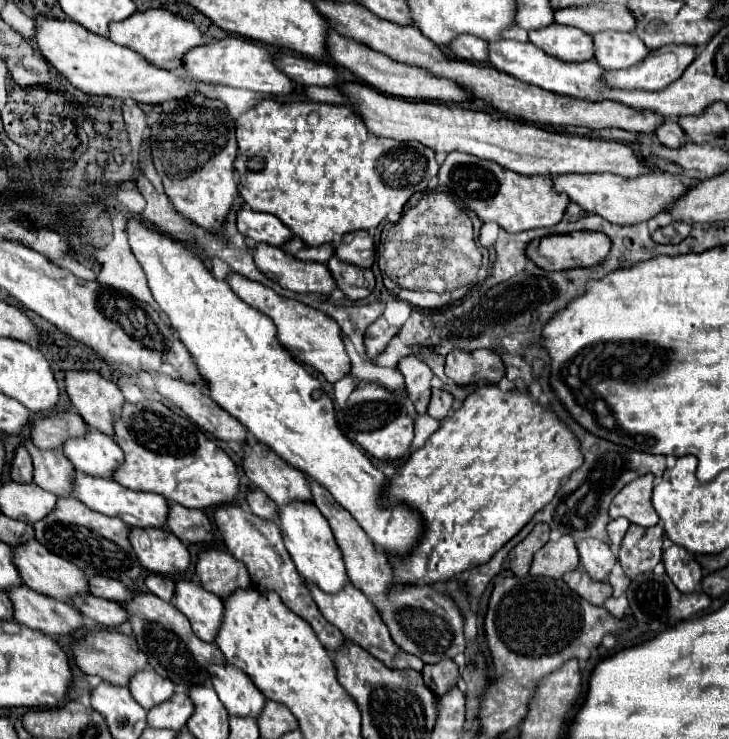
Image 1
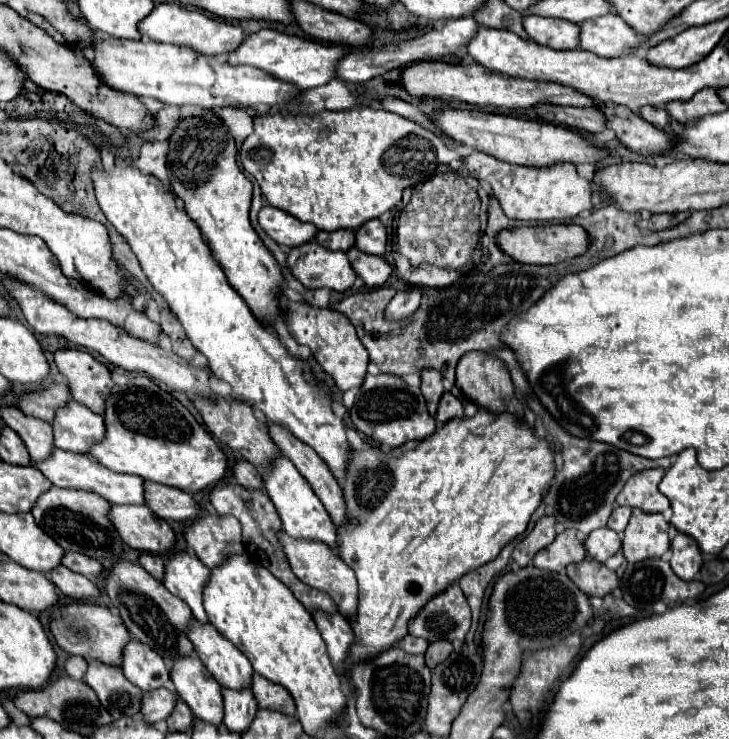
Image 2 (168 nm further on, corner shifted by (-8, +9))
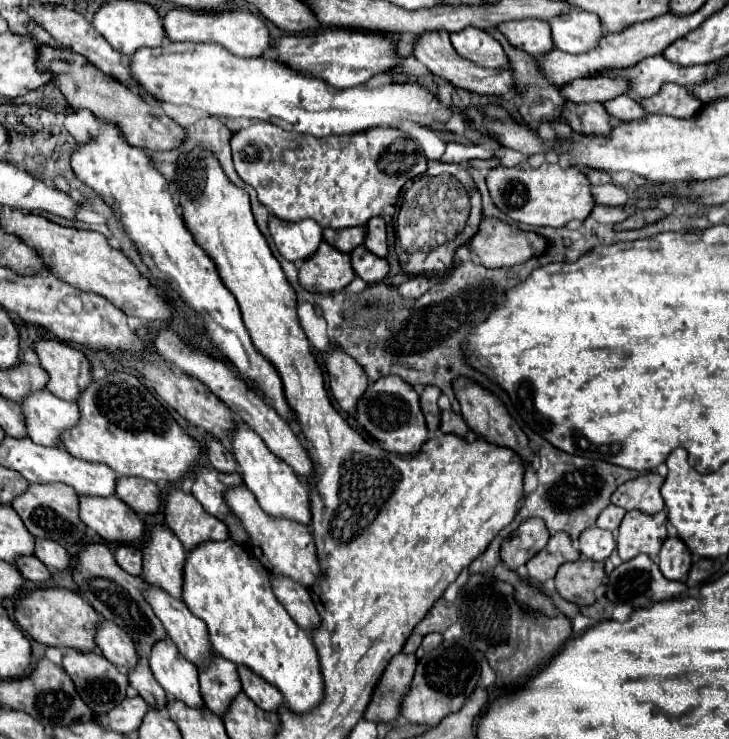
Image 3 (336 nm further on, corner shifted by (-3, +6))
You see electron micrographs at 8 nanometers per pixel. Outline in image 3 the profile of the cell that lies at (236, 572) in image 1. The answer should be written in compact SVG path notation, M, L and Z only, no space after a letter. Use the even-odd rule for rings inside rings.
M170 489L164 503L166 503L164 509L166 525L176 533L186 551L190 551L202 541L228 537L226 525L214 515L206 513L190 493Z

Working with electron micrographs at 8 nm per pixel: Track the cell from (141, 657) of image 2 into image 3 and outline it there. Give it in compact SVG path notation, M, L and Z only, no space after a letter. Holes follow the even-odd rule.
M102 619L98 623L96 635L94 635L96 645L100 647L102 655L114 663L114 665L122 665L122 667L134 667L138 661L138 653L134 647L134 641L114 623L108 619Z

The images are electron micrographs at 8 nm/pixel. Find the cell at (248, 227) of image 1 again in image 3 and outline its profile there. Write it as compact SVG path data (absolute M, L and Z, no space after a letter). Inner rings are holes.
M270 217L270 233L280 255L292 263L306 261L322 243L322 229L312 219L290 223Z

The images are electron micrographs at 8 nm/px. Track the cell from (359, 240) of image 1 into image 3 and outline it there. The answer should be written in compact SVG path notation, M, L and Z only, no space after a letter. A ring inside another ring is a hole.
M372 217L366 225L366 241L364 247L372 251L378 257L388 255L388 243L386 243L386 223L382 217Z

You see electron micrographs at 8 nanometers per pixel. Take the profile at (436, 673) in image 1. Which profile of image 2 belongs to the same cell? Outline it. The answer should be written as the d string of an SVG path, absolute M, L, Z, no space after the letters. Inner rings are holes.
M441 640L441 642L433 642L427 652L425 652L425 660L427 660L427 666L433 670L433 666L445 662L445 658L449 658L449 654L453 652L453 646L447 642L447 640Z

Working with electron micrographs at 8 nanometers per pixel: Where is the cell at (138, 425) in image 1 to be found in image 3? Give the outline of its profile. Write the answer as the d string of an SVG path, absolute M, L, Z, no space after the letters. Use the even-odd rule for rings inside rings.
M108 373L104 379L92 381L92 385L88 385L88 389L84 389L84 393L78 397L78 409L80 421L60 437L64 449L78 459L104 463L118 475L136 475L154 483L178 481L184 473L188 473L190 467L198 463L200 445L180 429L160 399L132 373Z

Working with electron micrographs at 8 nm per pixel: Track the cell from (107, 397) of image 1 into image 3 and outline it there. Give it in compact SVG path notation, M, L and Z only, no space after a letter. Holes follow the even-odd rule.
M42 339L34 345L40 365L48 373L46 389L66 401L76 401L92 381L88 359L82 351L56 339Z

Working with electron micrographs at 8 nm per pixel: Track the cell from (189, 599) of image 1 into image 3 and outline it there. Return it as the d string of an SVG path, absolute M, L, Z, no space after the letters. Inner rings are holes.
M154 525L148 529L142 543L142 577L148 583L160 585L164 591L180 599L184 559L186 551L180 539L166 525Z

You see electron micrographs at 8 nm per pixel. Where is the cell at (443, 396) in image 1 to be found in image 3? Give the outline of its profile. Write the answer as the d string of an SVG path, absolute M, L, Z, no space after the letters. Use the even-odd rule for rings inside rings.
M442 411L440 431L442 431L442 433L452 433L452 435L458 435L458 437L466 439L466 435L468 435L468 425L466 425L466 421L464 421L460 415L456 415L454 411Z

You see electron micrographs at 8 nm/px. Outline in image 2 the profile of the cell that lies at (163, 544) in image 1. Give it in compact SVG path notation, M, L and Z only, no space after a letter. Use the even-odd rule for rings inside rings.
M111 506L109 516L121 540L139 552L165 554L177 544L173 528L149 506Z

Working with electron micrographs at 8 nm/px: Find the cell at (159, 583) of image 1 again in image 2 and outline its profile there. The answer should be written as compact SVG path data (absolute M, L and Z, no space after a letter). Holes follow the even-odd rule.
M141 554L139 562L141 562L141 566L143 566L153 578L161 580L161 578L165 576L165 562L163 562L161 556L157 556L157 554Z

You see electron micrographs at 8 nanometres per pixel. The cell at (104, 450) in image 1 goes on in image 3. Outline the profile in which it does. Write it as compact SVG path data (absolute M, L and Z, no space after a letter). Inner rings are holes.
M44 391L22 399L26 435L38 445L60 445L60 433L78 423L78 405Z

